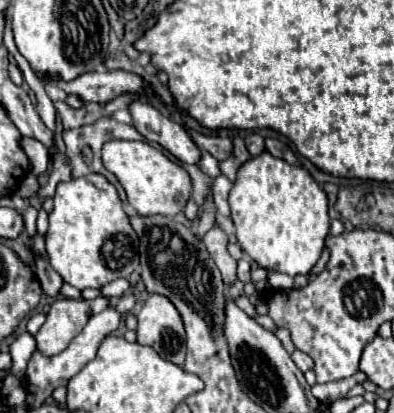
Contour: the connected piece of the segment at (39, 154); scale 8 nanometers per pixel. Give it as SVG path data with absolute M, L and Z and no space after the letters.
M24 139L24 151L28 151L28 159L32 163L32 173L40 175L46 171L48 167L48 149L40 147L40 143L36 143L36 139Z

